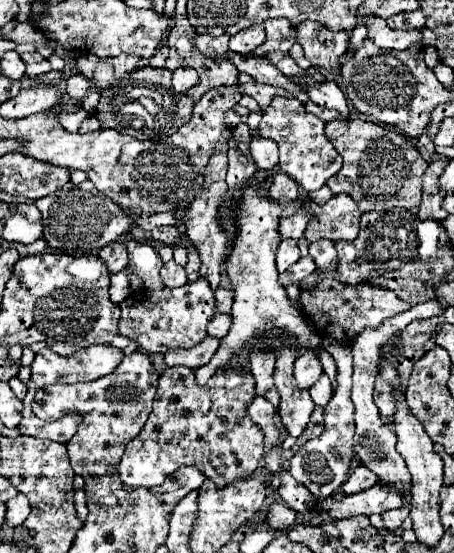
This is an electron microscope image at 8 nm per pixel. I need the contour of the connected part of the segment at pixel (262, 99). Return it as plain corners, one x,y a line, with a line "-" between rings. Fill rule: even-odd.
249,80
247,84
239,84
237,90
243,94
243,96
251,96
257,100
257,104
261,106
261,110
265,110
265,106
269,106
269,102
273,100
273,96
281,96
287,98
299,98
303,104
309,100
306,92
298,92
296,94
288,93
282,88
273,88
273,86
265,86
265,84
259,84
255,80

